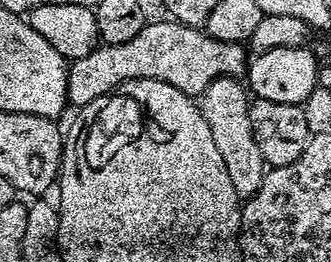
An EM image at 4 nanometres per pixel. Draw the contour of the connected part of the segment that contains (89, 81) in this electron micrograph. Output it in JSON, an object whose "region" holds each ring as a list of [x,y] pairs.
{"region":[[[165,19],[166,21],[158,21],[155,23],[147,23],[140,31],[140,35],[136,35],[136,39],[128,39],[128,43],[120,43],[119,45],[107,45],[105,43],[99,44],[98,48],[93,49],[91,53],[88,55],[84,55],[80,59],[76,59],[75,61],[70,61],[68,65],[68,72],[66,74],[66,99],[67,102],[71,106],[81,107],[87,105],[88,103],[92,103],[96,100],[97,97],[104,97],[107,93],[118,88],[119,85],[124,81],[135,81],[136,79],[140,79],[143,77],[144,79],[156,79],[157,81],[163,81],[164,83],[168,83],[172,87],[176,87],[176,91],[184,91],[187,93],[189,97],[197,98],[199,95],[205,91],[209,87],[210,84],[217,77],[232,77],[235,79],[241,78],[243,74],[247,72],[248,69],[248,56],[246,57],[246,53],[243,46],[239,43],[228,43],[227,41],[221,41],[220,39],[212,39],[211,37],[206,36],[205,32],[201,28],[192,26],[192,25],[181,25],[178,21],[173,19]]]}

